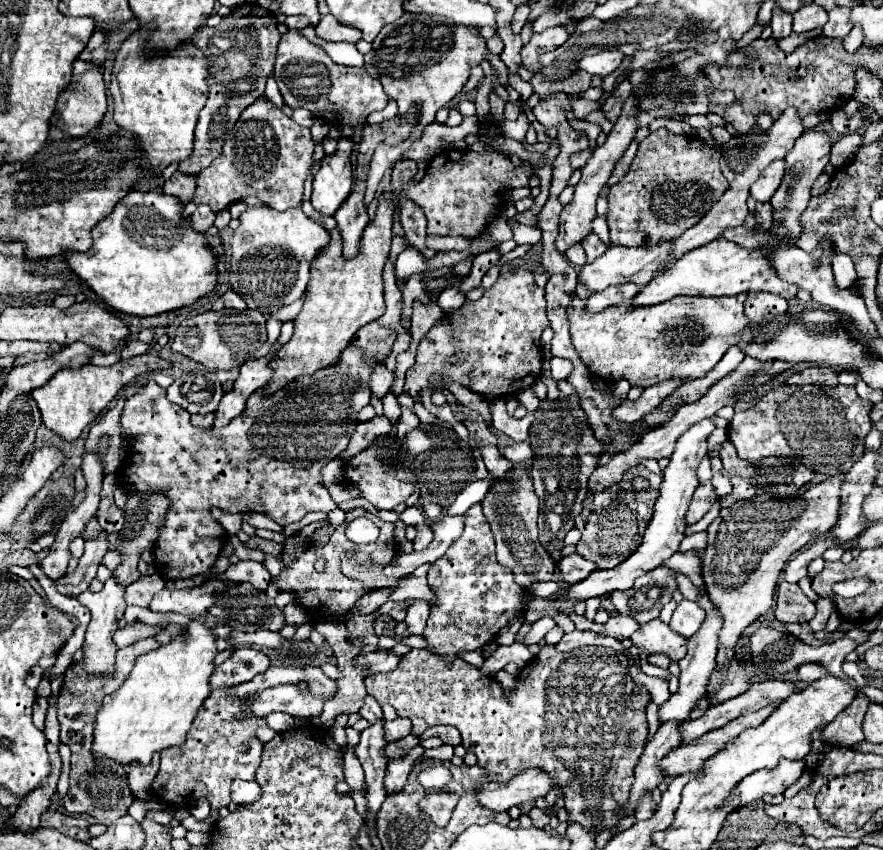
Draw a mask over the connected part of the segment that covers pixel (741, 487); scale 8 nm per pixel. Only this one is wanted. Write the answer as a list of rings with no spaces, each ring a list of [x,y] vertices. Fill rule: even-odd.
[[[735,476],[733,480],[735,480],[735,490],[733,490],[729,496],[721,498],[721,508],[729,508],[729,506],[735,504],[737,500],[749,500],[749,498],[755,496],[755,488],[753,488],[753,486],[749,486],[747,482],[739,480],[739,476]]]

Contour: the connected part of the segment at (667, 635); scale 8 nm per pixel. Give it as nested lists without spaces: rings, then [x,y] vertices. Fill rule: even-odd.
[[[659,618],[641,626],[631,636],[631,640],[635,646],[645,648],[649,654],[667,652],[673,660],[681,660],[687,654],[687,640],[677,632],[671,632],[671,628],[663,624]]]

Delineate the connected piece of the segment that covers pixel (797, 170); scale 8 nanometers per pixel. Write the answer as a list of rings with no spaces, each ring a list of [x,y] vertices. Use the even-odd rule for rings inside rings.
[[[821,126],[819,128],[811,128],[811,130],[805,130],[799,136],[799,140],[795,142],[795,148],[785,158],[785,162],[787,162],[785,178],[783,178],[781,186],[777,188],[775,196],[771,198],[771,206],[773,206],[773,218],[781,220],[787,226],[791,238],[799,236],[799,216],[807,208],[807,202],[811,198],[811,194],[809,194],[811,184],[817,180],[817,176],[823,172],[823,168],[829,162],[831,144],[833,144],[833,138],[829,136],[827,128],[821,128]]]

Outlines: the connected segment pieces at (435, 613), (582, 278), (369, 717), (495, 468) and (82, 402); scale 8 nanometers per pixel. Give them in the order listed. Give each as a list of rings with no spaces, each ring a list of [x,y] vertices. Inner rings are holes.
[[[475,504],[465,512],[463,534],[431,564],[427,580],[437,596],[437,606],[431,608],[423,636],[441,656],[457,654],[461,650],[481,650],[509,624],[525,594],[525,590],[515,584],[511,572],[495,560],[495,538],[481,512],[481,504]]]
[[[675,238],[671,240],[659,240],[653,246],[635,246],[635,248],[623,248],[623,246],[609,246],[607,252],[603,256],[599,256],[599,260],[595,260],[593,264],[585,264],[579,272],[579,282],[587,284],[589,290],[599,292],[605,290],[609,286],[615,284],[625,284],[625,282],[635,282],[635,284],[649,284],[653,280],[655,274],[667,270],[669,264],[669,254],[671,254],[671,244],[675,242]]]
[[[367,696],[367,698],[365,698],[365,704],[363,704],[363,708],[359,710],[359,714],[361,714],[361,718],[365,718],[369,724],[375,724],[375,722],[383,720],[383,710],[381,710],[379,702],[373,700],[373,696]]]
[[[483,446],[481,452],[483,452],[483,462],[485,462],[487,470],[495,476],[495,480],[505,480],[507,472],[511,472],[511,470],[515,468],[513,462],[505,460],[505,458],[499,454],[497,446]]]
[[[147,352],[129,360],[119,360],[117,364],[107,366],[107,368],[99,368],[93,364],[85,364],[83,368],[65,368],[65,370],[59,370],[43,386],[35,388],[33,398],[41,410],[45,426],[71,442],[79,438],[85,426],[91,424],[107,408],[107,404],[119,394],[121,388],[125,388],[131,380],[135,380],[141,374],[163,368],[163,364],[167,362],[163,362],[159,354]]]

